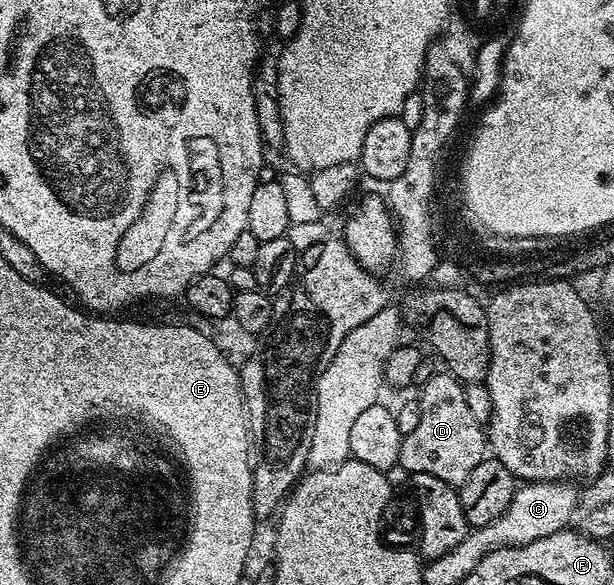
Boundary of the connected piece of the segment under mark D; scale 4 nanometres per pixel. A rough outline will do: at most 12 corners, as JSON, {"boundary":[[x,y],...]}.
{"boundary":[[465,385],[420,386],[400,468],[459,487],[487,457]]}

